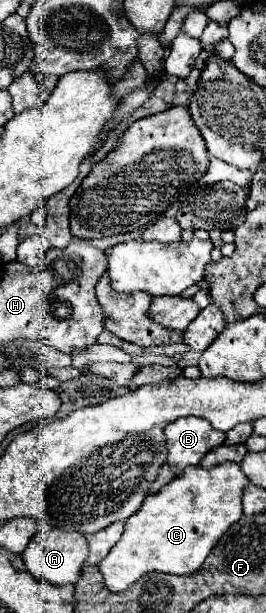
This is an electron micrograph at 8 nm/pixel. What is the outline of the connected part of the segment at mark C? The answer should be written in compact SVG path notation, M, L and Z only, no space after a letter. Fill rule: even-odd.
M238 462L214 468L190 466L158 494L148 496L142 508L126 522L122 538L100 562L104 580L112 592L126 590L144 574L158 570L166 574L194 574L220 540L220 536L242 516L242 494L250 484Z

